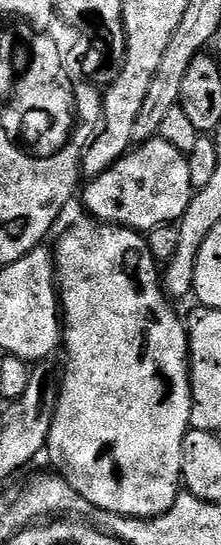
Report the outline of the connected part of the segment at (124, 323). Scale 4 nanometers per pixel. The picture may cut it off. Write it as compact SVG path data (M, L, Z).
M84 218L74 228L69 228L61 236L55 247L55 271L59 285L59 308L63 313L63 352L69 355L69 373L64 373L61 396L57 400L57 409L51 422L47 457L53 464L58 464L60 475L87 502L96 508L102 508L115 514L134 516L151 520L161 516L175 502L183 488L181 479L181 459L183 442L194 423L193 384L189 380L189 333L183 316L173 309L174 301L167 295L163 283L163 272L159 262L151 254L148 239L135 228L125 228L121 224L102 224L100 220Z

